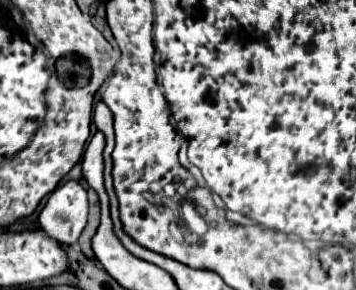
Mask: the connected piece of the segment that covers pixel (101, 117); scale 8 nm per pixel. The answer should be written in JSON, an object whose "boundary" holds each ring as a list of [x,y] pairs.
{"boundary":[[[101,100],[97,102],[95,106],[95,114],[93,114],[93,122],[97,126],[97,130],[101,130],[107,138],[107,144],[105,144],[105,152],[103,152],[103,158],[105,158],[105,188],[107,188],[107,194],[109,196],[115,196],[115,188],[113,188],[113,176],[111,176],[111,168],[113,168],[113,160],[111,160],[111,152],[115,148],[115,130],[113,130],[113,112],[109,110],[109,106]]]}

